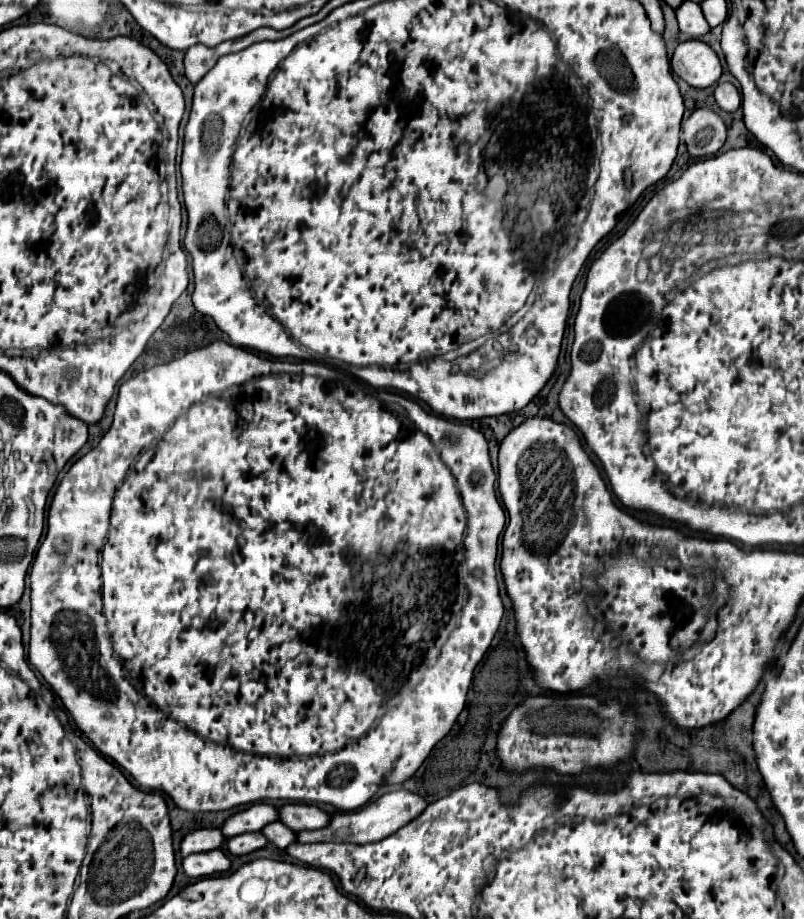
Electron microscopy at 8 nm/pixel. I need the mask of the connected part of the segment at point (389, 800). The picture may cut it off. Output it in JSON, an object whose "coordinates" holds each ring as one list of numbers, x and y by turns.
{"coordinates":[[409,790,387,792,355,812,343,812,343,814,331,816,331,824,323,830,299,832,299,842,337,842,337,844,347,842,347,844,359,844,359,846,379,842,391,836,393,832,397,832,399,828,403,828,405,824,409,824,411,820,415,820,425,808,427,808,427,802,419,794,413,794]]}

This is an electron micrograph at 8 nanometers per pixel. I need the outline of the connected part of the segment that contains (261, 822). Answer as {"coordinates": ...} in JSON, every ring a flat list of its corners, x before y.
{"coordinates":[[253,804,243,812,233,814,225,824,223,824,223,834,227,838,237,836,237,834,245,834,245,832,259,832,261,828,265,828,271,822,279,820,279,812,277,808,273,808,271,804]]}

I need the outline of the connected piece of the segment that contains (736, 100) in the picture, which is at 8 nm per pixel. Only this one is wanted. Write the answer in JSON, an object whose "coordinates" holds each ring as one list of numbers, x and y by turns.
{"coordinates":[[723,82,723,84,717,84,715,86,715,102,719,104,721,110,725,112,735,112,741,104,741,96,739,96,739,90,729,84,729,82]]}

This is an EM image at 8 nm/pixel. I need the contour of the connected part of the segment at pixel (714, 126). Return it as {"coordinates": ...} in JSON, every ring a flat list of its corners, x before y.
{"coordinates":[[709,108,695,110,683,126,683,140,691,158,713,156,725,144,725,136,725,122]]}

